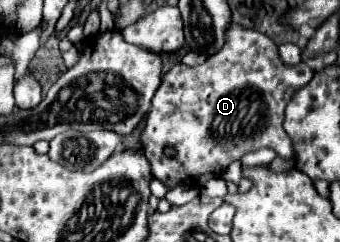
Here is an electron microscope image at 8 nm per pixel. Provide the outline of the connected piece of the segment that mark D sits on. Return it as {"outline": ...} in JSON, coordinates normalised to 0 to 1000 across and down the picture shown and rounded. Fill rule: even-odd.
{"outline":[[[679,95],[662,128],[662,186],[644,219],[632,219],[626,236],[615,236],[603,260],[579,277],[550,277],[538,260],[521,260],[479,318],[450,401],[450,426],[415,550],[415,591],[444,674],[450,731],[474,740],[497,773],[515,773],[532,756],[591,773],[591,756],[603,756],[609,740],[644,731],[685,665],[709,657],[715,632],[756,624],[762,607],[797,607],[826,649],[862,649],[850,558],[838,558],[838,533],[832,533],[838,442],[862,401],[862,376],[909,343],[915,318],[921,318],[921,285],[903,260],[879,260],[862,277],[832,269],[815,219],[815,186],[785,145]],[[485,607],[509,607],[521,640],[485,649],[479,640]]]}

